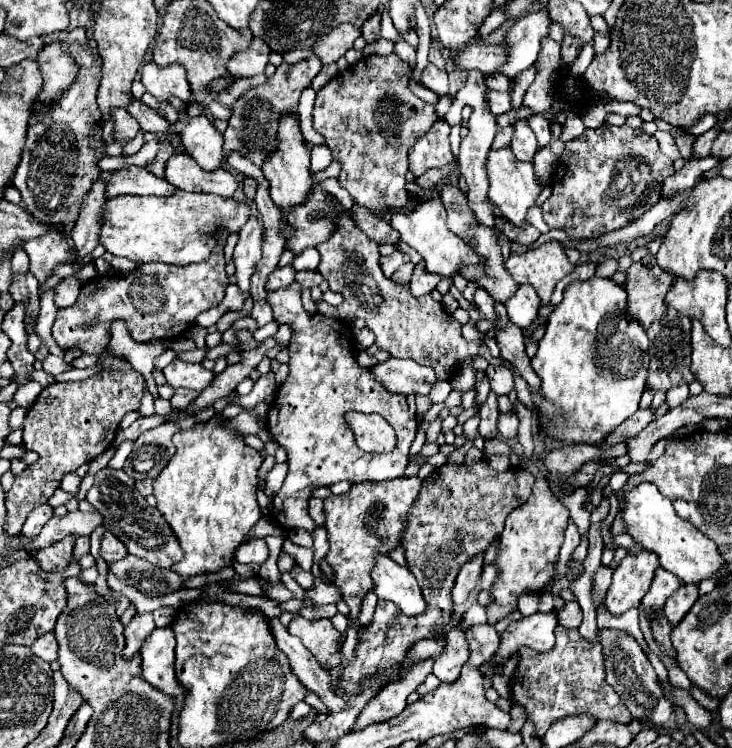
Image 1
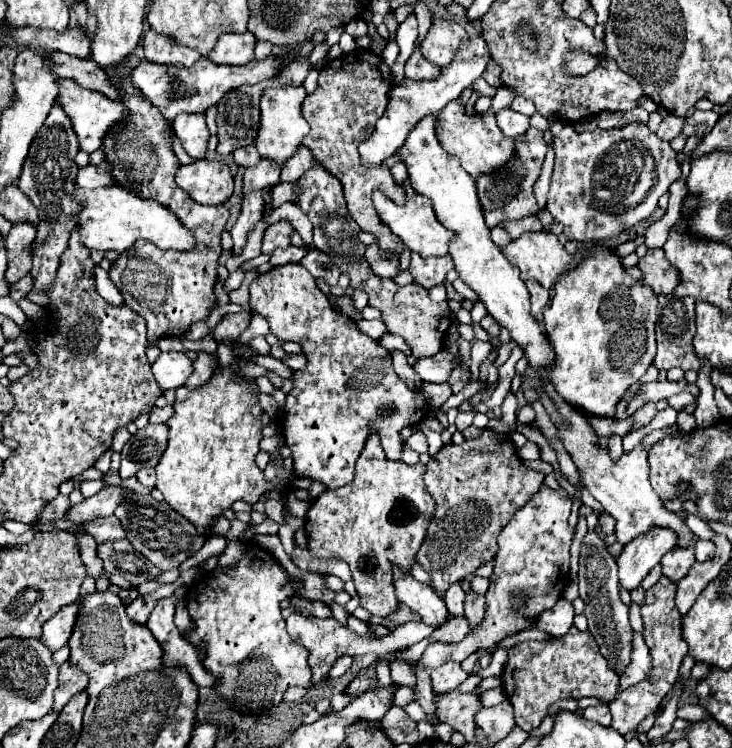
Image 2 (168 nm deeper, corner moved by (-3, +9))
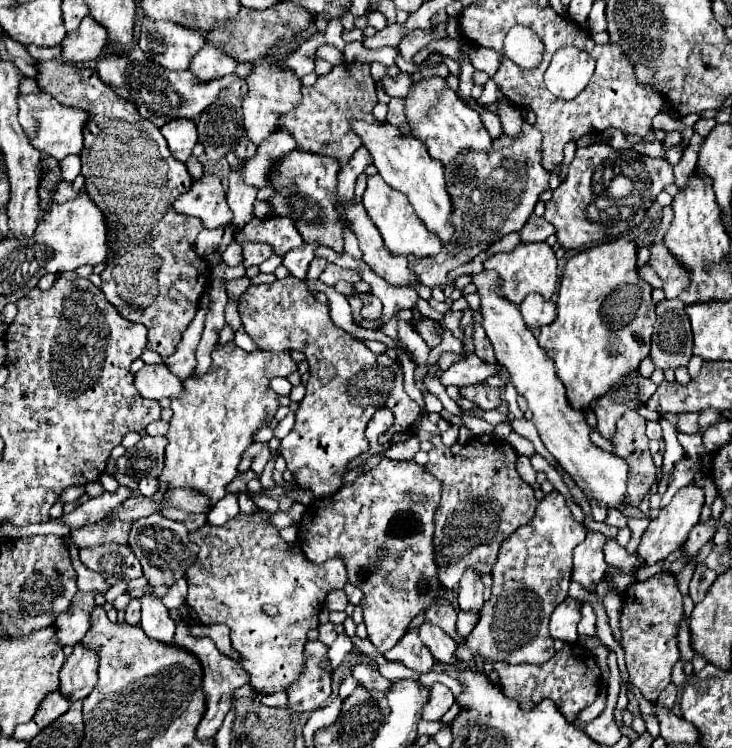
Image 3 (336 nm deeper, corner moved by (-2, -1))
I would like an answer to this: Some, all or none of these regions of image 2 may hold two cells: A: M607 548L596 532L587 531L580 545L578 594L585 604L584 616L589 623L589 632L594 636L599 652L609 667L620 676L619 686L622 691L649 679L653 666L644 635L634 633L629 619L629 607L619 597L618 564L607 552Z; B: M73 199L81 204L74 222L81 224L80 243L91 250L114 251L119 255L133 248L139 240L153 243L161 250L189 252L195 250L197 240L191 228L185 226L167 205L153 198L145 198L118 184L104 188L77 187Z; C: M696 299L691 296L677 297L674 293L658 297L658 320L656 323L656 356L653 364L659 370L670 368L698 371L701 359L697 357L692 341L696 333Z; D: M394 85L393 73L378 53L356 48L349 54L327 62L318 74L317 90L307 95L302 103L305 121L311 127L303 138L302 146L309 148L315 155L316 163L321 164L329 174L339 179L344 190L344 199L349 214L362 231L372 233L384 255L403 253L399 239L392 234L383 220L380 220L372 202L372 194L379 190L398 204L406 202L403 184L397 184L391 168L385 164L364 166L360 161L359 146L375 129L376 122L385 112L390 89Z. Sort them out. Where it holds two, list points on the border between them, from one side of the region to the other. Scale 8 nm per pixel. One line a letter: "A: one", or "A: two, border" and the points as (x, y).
A: two, border (634, 633), (630, 664), (620, 677)
B: one
C: one
D: one

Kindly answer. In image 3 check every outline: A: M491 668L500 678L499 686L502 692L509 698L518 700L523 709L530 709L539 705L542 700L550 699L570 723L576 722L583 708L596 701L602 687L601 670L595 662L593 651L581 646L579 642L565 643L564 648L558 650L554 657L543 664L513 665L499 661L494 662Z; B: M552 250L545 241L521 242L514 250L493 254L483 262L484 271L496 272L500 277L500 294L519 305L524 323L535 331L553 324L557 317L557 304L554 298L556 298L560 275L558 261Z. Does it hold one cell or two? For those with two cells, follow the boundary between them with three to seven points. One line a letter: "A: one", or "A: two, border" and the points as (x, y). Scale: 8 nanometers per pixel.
A: one
B: two, border (553, 299), (545, 299), (539, 293), (532, 292), (519, 305)

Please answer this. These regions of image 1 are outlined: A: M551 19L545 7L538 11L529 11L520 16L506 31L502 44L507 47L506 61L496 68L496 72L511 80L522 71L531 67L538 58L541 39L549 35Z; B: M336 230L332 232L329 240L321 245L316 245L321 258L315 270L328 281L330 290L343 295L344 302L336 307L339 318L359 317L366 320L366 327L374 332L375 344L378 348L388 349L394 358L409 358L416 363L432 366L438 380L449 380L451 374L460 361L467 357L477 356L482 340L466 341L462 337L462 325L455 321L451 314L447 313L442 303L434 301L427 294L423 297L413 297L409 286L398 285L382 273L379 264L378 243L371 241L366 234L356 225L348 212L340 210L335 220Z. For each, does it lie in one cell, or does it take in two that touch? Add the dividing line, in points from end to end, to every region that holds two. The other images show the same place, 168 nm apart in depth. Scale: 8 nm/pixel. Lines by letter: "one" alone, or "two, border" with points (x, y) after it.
A: one
B: one

